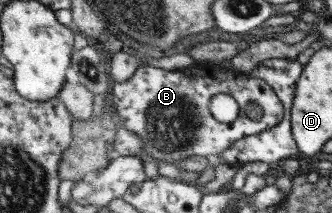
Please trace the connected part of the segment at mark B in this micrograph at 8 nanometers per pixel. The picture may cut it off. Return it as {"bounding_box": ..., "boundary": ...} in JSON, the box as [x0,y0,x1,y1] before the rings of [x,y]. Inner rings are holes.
{"bounding_box":[109,61,283,166],"boundary":[[[216,61],[194,62],[189,67],[171,71],[149,65],[139,66],[131,79],[113,84],[109,100],[116,108],[118,122],[129,131],[133,131],[135,135],[139,135],[143,153],[151,157],[157,166],[159,163],[177,165],[179,161],[193,155],[204,160],[205,155],[215,155],[234,141],[267,130],[283,118],[281,103],[274,95],[274,91],[262,79],[251,78],[245,76],[244,72],[223,68]],[[218,94],[229,95],[239,107],[237,116],[229,123],[215,120],[209,112],[210,100]]]}

